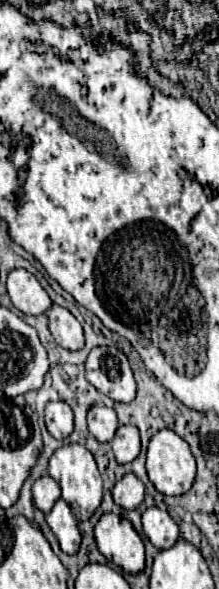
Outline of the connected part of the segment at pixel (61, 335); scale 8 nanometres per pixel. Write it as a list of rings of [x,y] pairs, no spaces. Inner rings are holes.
[[[51,306],[47,312],[49,318],[49,330],[55,338],[55,342],[67,350],[81,350],[83,340],[83,328],[77,322],[77,318],[63,306]]]

